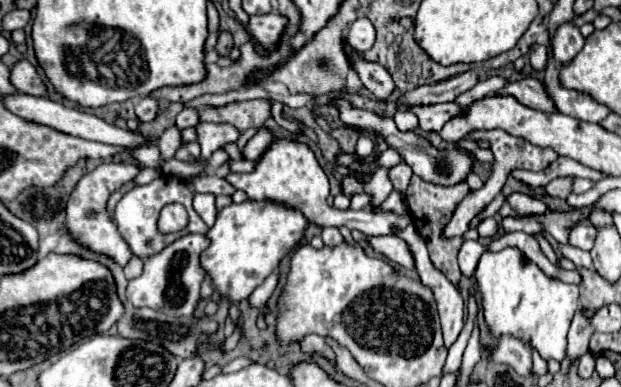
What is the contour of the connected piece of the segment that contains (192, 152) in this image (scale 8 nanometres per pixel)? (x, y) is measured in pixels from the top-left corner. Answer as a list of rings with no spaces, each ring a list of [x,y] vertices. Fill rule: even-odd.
[[[184,142],[184,144],[180,144],[180,148],[178,148],[176,154],[174,154],[174,158],[184,160],[184,162],[192,162],[192,160],[198,158],[198,156],[200,156],[200,146],[198,146],[198,142]]]

